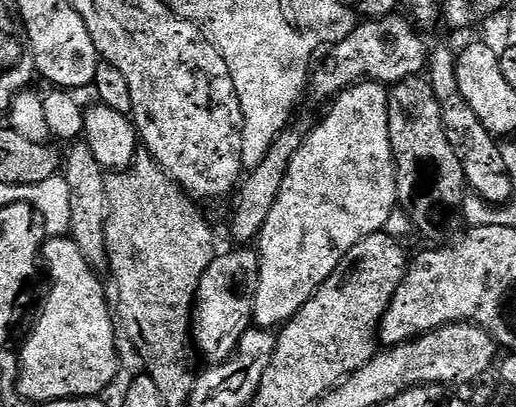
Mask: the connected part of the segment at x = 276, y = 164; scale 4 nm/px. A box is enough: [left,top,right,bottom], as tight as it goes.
[230,117,315,247]

